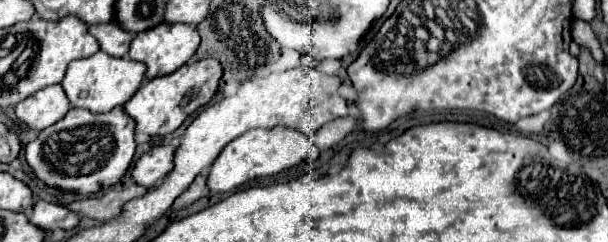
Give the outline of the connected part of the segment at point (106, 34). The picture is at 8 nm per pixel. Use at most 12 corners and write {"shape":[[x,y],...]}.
{"shape":[[117,22],[89,26],[99,48],[127,56],[133,40]]}

